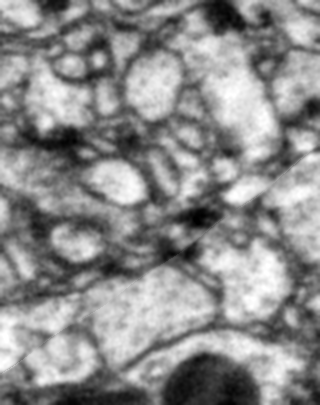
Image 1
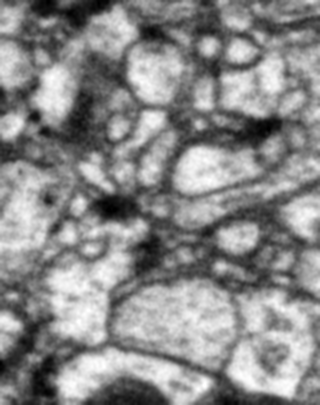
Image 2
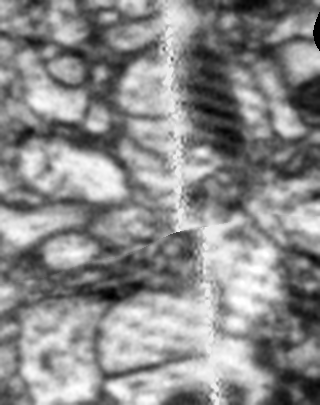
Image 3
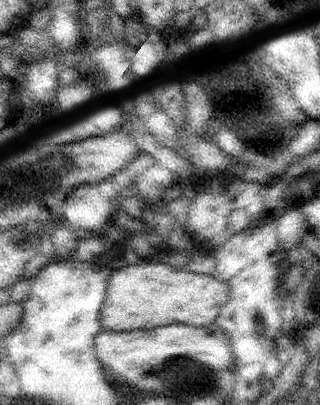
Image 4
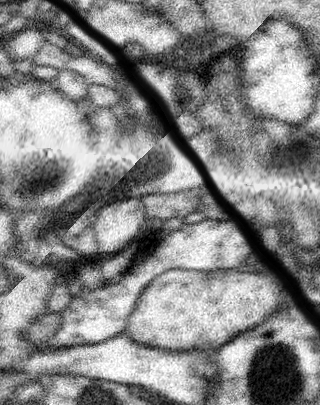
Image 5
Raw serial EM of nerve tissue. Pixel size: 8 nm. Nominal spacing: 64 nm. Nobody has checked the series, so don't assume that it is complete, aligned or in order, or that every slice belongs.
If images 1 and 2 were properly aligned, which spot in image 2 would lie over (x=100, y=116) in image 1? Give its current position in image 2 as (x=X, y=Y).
(x=207, y=104)

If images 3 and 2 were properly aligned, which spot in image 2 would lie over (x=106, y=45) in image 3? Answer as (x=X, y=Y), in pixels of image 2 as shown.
(x=207, y=23)

